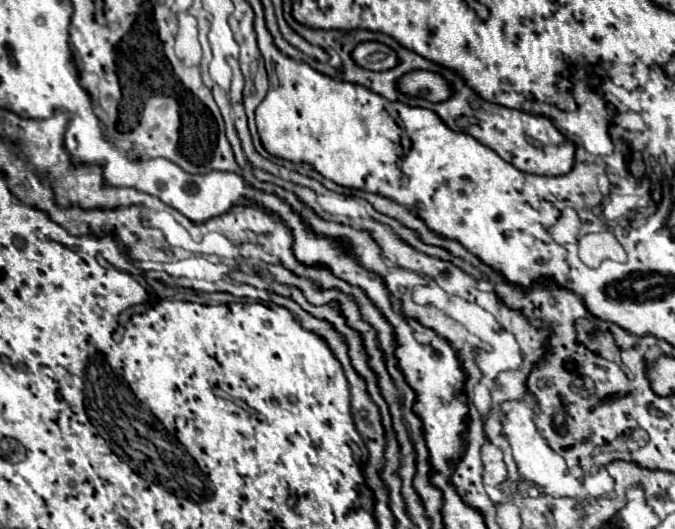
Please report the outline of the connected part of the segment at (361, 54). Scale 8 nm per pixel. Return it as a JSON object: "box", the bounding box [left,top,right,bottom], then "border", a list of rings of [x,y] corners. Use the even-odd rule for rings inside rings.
{"box":[353,41,397,71],"border":[[[367,41],[367,43],[359,43],[353,49],[353,61],[369,71],[387,71],[397,65],[397,55],[393,49],[389,49],[383,43]]]}

